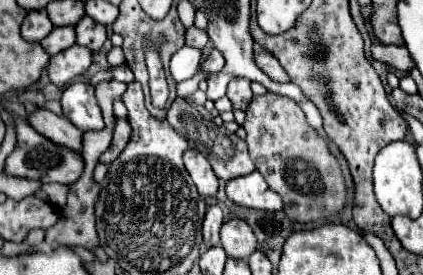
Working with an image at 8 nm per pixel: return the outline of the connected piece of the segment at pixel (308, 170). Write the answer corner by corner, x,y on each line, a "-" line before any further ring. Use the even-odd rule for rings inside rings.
275,93
255,95
247,107
243,127
247,131
249,155
255,169
281,195
283,211
289,213
293,221
311,223
343,209
345,183
339,163
329,153
327,141
319,139
319,135
307,125
305,113
301,113
293,99

